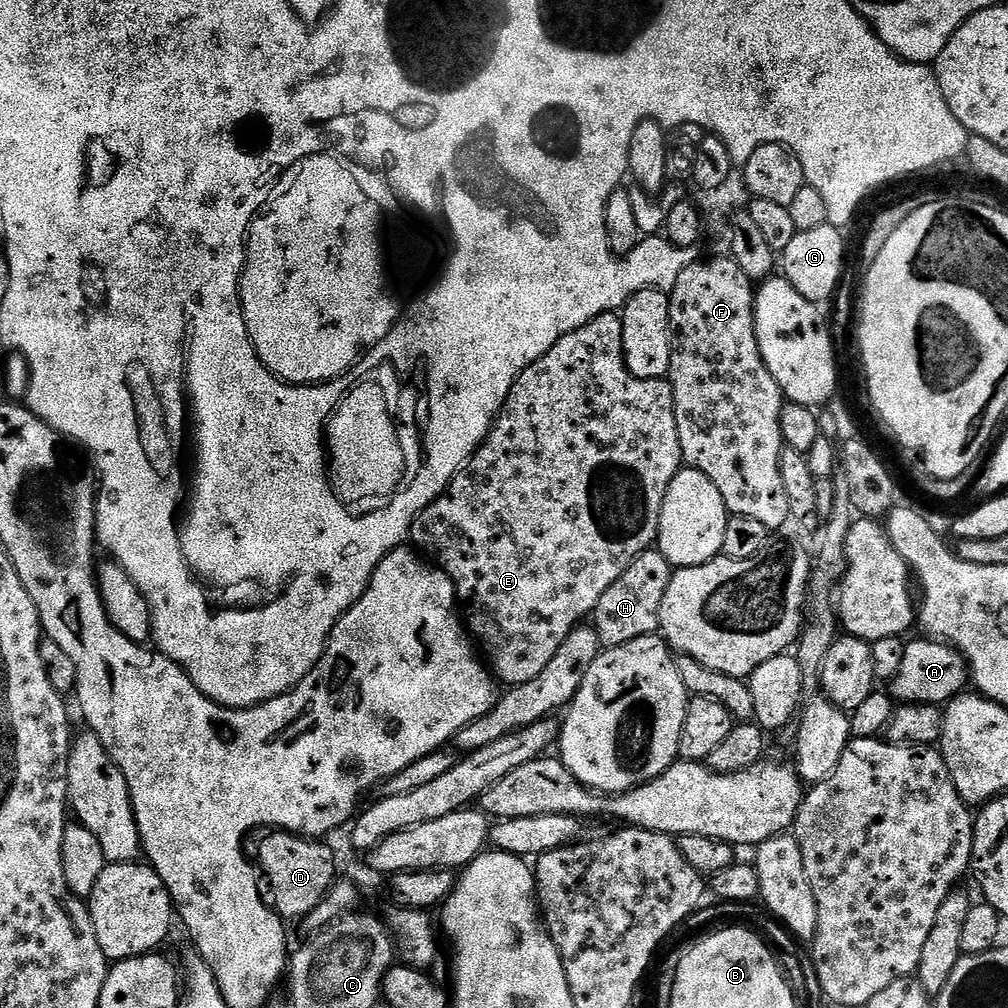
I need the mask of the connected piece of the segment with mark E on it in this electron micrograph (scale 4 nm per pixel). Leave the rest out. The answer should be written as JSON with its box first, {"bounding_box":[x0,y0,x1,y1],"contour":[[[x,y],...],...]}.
{"bounding_box":[410,312,684,686],"contour":[[[604,312],[586,326],[560,337],[545,351],[542,358],[538,358],[538,362],[529,364],[526,370],[522,370],[496,417],[495,424],[488,431],[488,437],[449,482],[447,490],[416,516],[410,533],[411,543],[452,580],[456,599],[463,602],[462,612],[466,617],[467,631],[478,645],[493,677],[501,685],[515,686],[538,678],[538,674],[546,670],[550,658],[558,654],[558,646],[562,646],[568,635],[587,621],[584,620],[587,616],[589,619],[595,613],[602,594],[606,594],[606,590],[610,590],[610,586],[618,582],[618,578],[631,566],[632,561],[657,543],[662,502],[666,498],[670,482],[674,482],[683,464],[684,455],[678,442],[672,385],[667,379],[640,380],[630,374],[624,361],[622,319],[616,312]]]}

